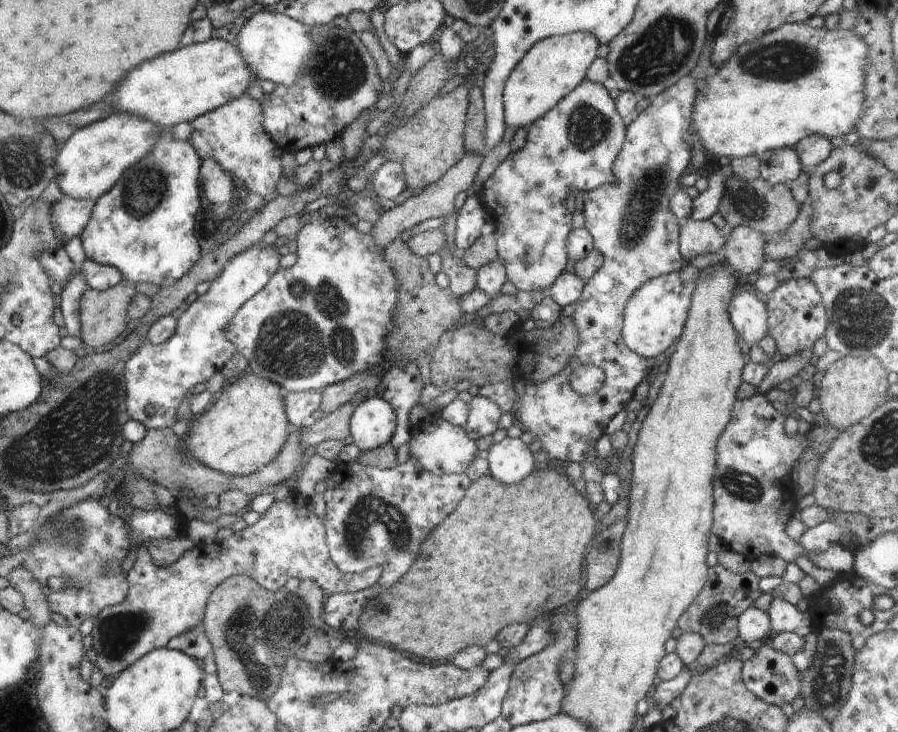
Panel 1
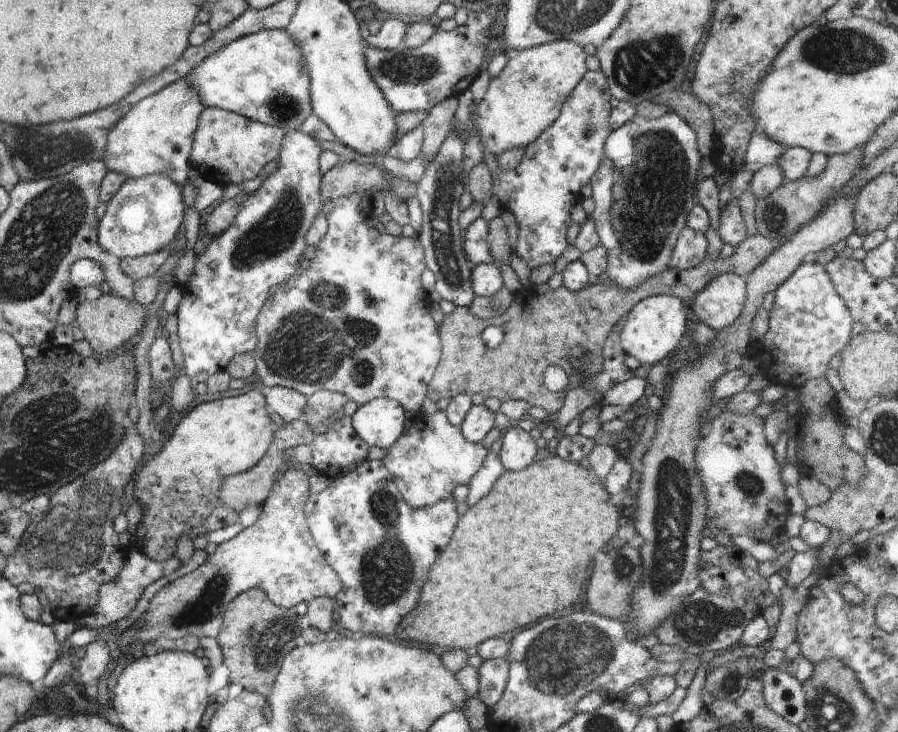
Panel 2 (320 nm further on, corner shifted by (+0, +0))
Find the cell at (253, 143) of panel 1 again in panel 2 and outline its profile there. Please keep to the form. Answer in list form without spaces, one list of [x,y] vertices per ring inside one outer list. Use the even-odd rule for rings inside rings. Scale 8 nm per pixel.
[[[206,107],[199,118],[198,130],[191,149],[192,168],[206,180],[224,188],[250,180],[272,160],[278,160],[284,129],[253,121],[244,115],[218,107]]]

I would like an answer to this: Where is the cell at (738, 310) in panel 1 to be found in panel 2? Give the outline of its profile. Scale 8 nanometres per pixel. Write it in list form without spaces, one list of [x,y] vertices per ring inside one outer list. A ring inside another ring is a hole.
[[[722,273],[713,278],[690,304],[704,324],[721,331],[740,316],[746,295],[746,278],[737,274]]]

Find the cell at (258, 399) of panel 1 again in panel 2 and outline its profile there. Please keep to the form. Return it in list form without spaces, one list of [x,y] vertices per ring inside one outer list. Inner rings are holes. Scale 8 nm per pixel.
[[[253,389],[240,396],[226,397],[224,395],[221,399],[203,402],[192,408],[170,432],[169,439],[164,442],[158,454],[142,468],[142,472],[136,478],[134,496],[138,496],[140,500],[144,517],[138,524],[132,540],[147,557],[156,562],[168,560],[174,552],[162,550],[162,542],[178,540],[178,536],[182,536],[188,528],[194,528],[194,526],[197,526],[199,531],[202,530],[202,524],[216,508],[216,498],[220,494],[223,480],[250,470],[266,456],[268,449],[271,448],[274,430],[270,428],[272,420],[266,414],[264,397],[262,393]]]

